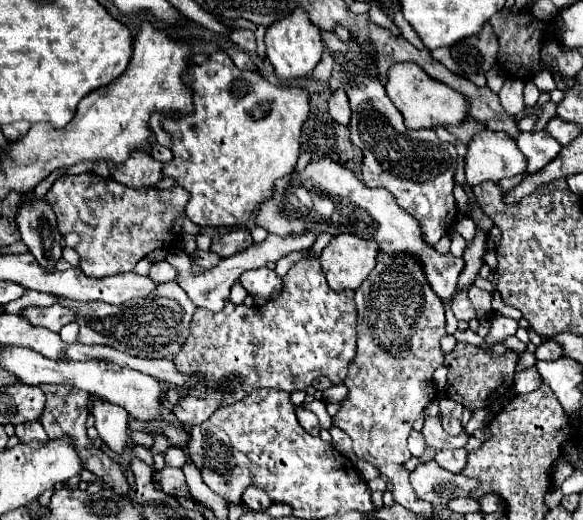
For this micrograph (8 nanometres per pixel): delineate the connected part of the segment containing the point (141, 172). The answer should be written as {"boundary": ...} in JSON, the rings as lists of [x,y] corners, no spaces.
{"boundary":[[[137,149],[129,155],[125,163],[109,163],[111,177],[127,187],[151,187],[161,179],[161,163],[155,161],[149,153]]]}

